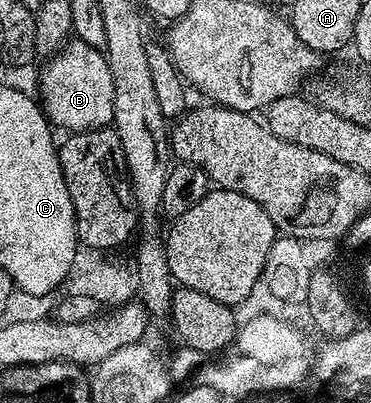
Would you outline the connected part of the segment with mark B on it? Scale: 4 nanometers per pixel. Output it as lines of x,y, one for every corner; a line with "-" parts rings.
74,37
65,45
59,47
43,63
38,77
40,106
55,128
63,127
63,132
77,133
80,131
93,131
95,127
113,124
116,85
112,85
112,69
108,65
105,54
99,48
90,47
84,41

